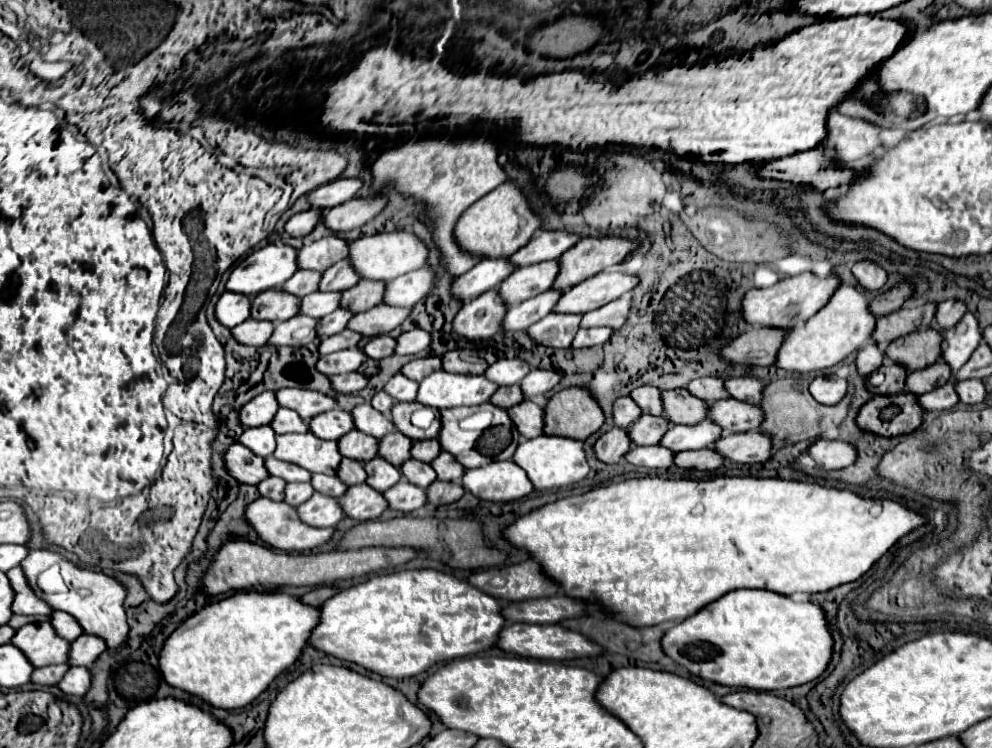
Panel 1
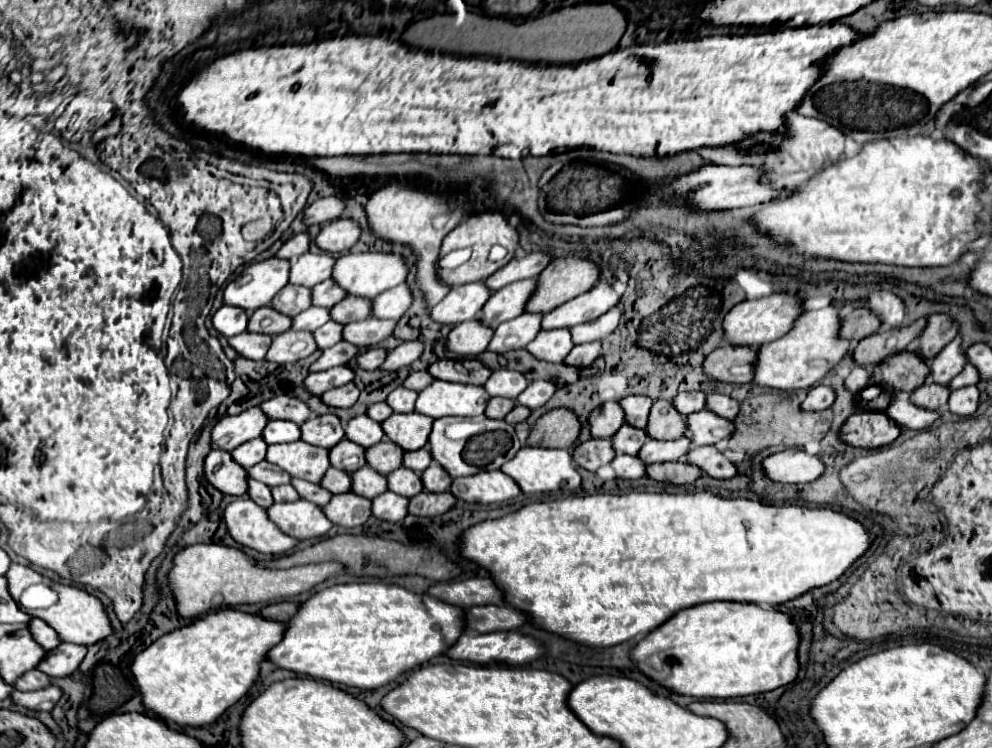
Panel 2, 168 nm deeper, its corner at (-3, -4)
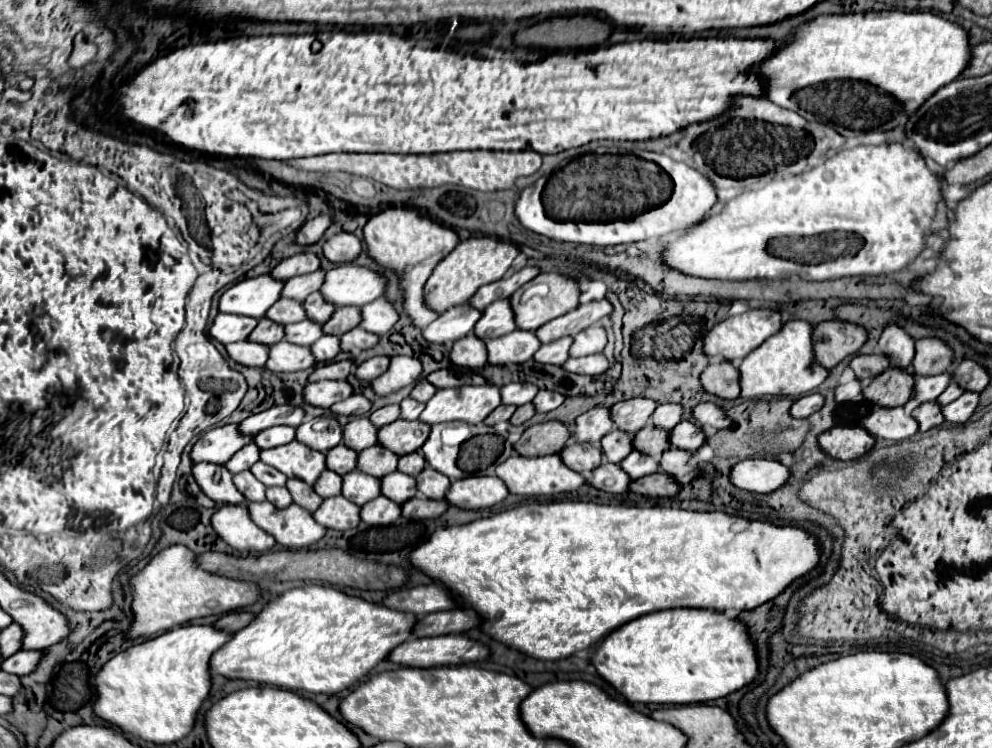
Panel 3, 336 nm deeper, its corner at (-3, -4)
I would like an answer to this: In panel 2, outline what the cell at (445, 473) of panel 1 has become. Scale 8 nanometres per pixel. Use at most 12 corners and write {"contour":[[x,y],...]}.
{"contour":[[436,461],[422,473],[426,491],[448,491],[452,477]]}

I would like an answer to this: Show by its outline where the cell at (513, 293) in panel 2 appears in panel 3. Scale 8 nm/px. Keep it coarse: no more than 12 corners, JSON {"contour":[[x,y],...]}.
{"contour":[[508,299],[494,301],[474,327],[484,339],[516,329]]}

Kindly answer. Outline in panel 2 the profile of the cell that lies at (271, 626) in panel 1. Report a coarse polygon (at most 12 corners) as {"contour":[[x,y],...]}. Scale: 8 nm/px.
{"contour":[[210,611],[132,663],[150,713],[214,723],[284,623]]}

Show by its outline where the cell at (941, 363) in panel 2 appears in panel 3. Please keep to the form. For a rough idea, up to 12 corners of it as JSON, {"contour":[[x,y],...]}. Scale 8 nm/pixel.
{"contour":[[950,373],[914,377],[914,395],[904,405],[910,413],[920,403],[936,401],[948,387]]}

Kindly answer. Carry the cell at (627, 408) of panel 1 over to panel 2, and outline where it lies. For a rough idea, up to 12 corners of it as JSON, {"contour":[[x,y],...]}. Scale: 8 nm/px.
{"contour":[[616,401],[592,411],[592,437],[610,439],[624,425]]}

